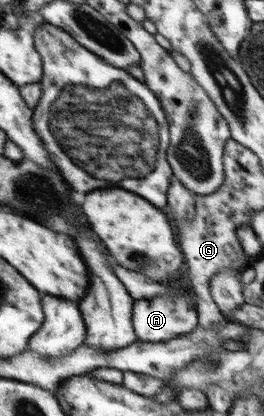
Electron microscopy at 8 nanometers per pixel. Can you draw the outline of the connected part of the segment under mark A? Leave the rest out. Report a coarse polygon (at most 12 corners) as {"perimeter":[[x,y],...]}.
{"perimeter":[[188,292],[134,300],[137,340],[163,342],[198,325]]}

